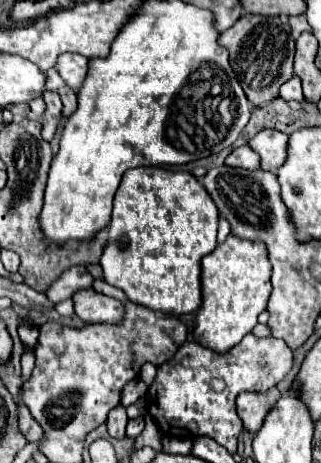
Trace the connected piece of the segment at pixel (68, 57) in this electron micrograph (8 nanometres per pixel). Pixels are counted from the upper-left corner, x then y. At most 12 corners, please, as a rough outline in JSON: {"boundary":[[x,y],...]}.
{"boundary":[[61,54],[55,68],[77,90],[87,78],[89,60]]}

